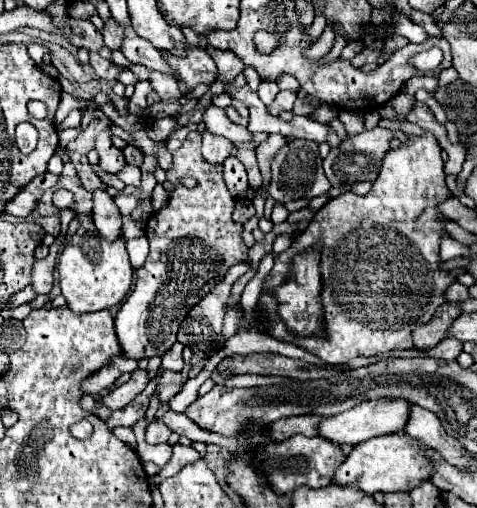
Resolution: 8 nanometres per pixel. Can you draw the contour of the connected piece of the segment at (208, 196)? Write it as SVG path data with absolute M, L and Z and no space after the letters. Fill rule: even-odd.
M190 131L186 141L182 143L180 149L172 153L172 167L166 171L168 183L172 183L172 197L168 205L158 213L152 215L146 223L146 237L150 243L150 255L146 263L136 271L136 287L132 295L122 303L118 315L116 315L116 335L122 345L122 351L126 357L132 359L142 359L142 357L154 357L154 355L164 355L174 343L176 343L176 333L182 323L182 319L190 313L190 309L210 293L212 287L216 287L226 271L248 259L248 247L242 241L242 225L232 219L232 211L236 207L236 199L230 197L230 191L224 183L224 173L222 165L212 165L206 159L202 159L200 153L200 133ZM184 177L192 177L198 181L196 187L186 187L182 183Z

